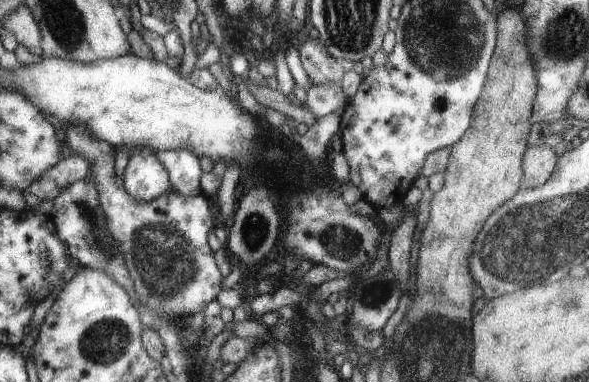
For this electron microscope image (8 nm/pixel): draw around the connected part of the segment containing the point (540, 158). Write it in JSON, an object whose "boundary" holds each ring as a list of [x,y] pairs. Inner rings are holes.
{"boundary":[[[545,145],[527,147],[521,163],[520,186],[529,188],[544,183],[554,171],[557,157],[557,153],[551,147]]]}

